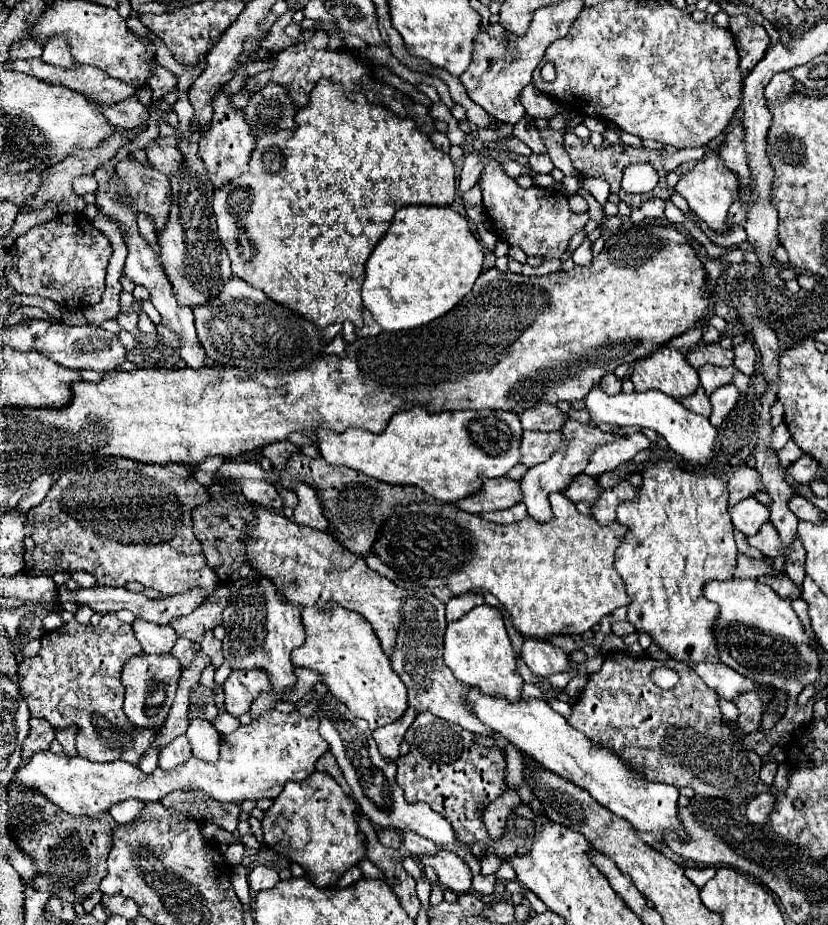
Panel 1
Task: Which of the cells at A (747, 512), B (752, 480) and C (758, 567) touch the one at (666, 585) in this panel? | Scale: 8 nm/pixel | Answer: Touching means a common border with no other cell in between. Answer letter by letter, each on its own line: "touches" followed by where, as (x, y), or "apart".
A: touches (730, 518)
B: touches (727, 491)
C: touches (734, 564)

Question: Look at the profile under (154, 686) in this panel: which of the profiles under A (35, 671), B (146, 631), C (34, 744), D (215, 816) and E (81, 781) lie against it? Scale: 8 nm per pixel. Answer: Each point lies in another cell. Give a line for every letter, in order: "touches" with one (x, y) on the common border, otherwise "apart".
A: touches (122, 702)
B: touches (155, 653)
C: apart
D: apart
E: apart

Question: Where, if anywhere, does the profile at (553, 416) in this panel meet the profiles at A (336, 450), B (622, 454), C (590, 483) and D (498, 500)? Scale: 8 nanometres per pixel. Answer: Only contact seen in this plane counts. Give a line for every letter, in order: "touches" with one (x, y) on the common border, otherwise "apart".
A: touches (520, 423)
B: apart
C: apart
D: apart

